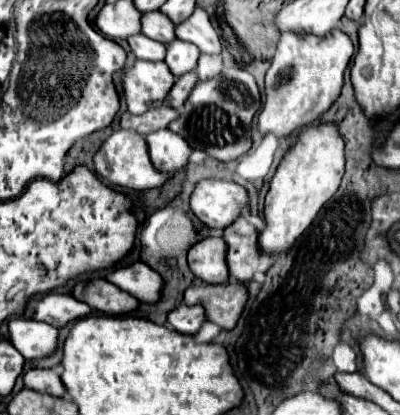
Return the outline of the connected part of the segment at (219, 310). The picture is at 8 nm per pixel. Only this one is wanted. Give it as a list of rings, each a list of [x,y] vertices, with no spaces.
[[[234,280],[228,284],[200,284],[190,286],[184,292],[184,304],[202,304],[206,308],[208,320],[232,330],[240,320],[244,306],[248,302],[248,286]]]

